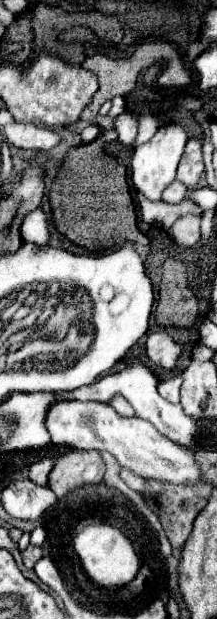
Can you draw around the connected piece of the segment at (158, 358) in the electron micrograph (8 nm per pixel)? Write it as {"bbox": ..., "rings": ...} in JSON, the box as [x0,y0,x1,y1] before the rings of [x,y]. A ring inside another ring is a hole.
{"bbox":[146,331,182,371],"rings":[[[164,331],[150,333],[146,339],[146,355],[152,363],[160,365],[164,371],[174,371],[178,367],[178,357],[182,347]]]}

